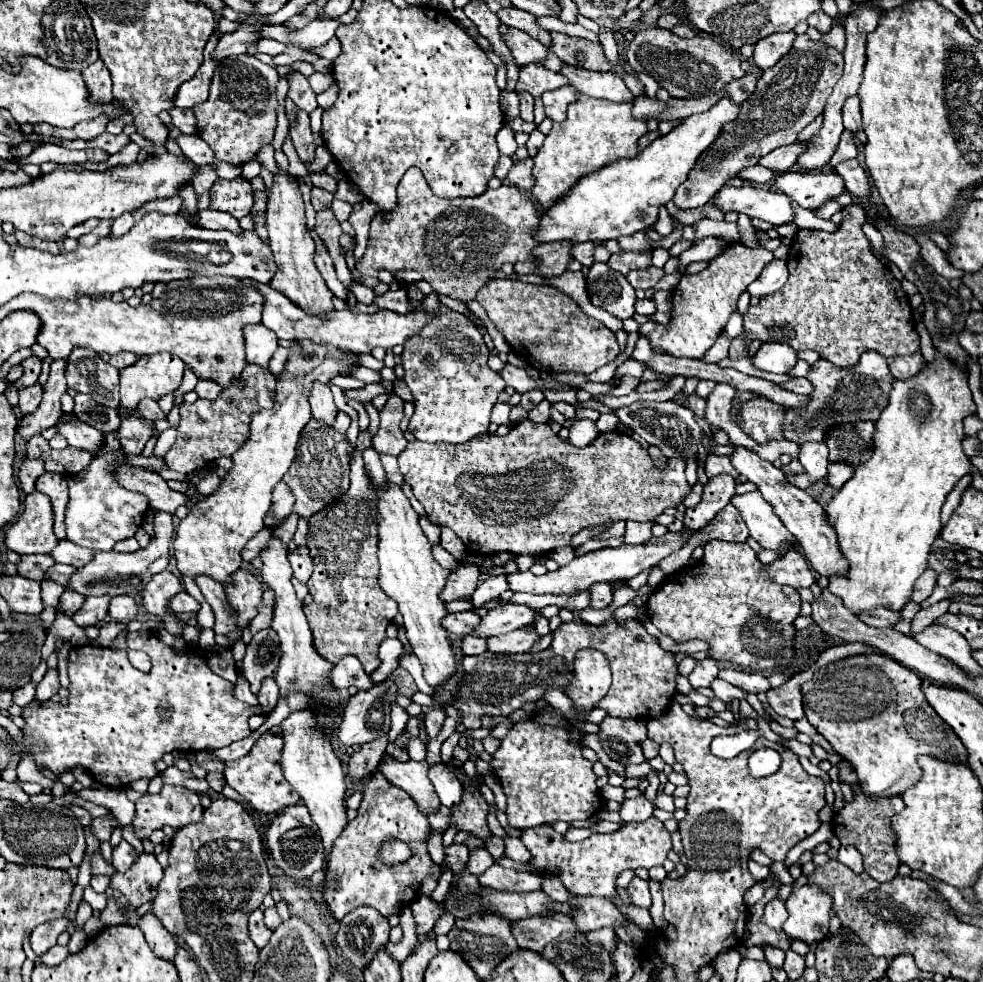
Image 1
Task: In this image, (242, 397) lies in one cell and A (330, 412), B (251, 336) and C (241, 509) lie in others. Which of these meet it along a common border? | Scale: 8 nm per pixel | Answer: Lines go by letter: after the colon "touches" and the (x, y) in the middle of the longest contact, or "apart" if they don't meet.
A: apart
B: touches (258, 366)
C: touches (255, 412)

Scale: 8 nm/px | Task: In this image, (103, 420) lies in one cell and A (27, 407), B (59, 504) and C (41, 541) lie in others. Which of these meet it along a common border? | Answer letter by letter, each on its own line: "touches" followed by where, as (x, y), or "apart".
A: apart
B: apart
C: apart

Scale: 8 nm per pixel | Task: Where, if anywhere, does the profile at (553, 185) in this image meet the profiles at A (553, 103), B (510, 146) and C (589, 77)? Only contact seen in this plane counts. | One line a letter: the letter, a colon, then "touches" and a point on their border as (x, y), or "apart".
A: touches (566, 109)
B: apart
C: touches (604, 98)

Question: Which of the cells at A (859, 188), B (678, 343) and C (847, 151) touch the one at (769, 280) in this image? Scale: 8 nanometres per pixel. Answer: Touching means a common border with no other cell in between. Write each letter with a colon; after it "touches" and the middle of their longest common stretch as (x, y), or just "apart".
A: apart
B: touches (760, 274)
C: apart

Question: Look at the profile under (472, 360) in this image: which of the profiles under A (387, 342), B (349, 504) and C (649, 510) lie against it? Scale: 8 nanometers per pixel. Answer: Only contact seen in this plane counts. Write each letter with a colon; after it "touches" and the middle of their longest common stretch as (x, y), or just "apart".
A: touches (423, 327)
B: apart
C: touches (451, 442)

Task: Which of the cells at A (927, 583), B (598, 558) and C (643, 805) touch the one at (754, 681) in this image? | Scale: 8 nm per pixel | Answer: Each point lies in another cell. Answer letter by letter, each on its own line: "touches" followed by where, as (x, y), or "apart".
A: apart
B: apart
C: apart

